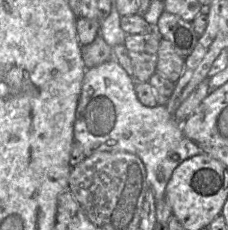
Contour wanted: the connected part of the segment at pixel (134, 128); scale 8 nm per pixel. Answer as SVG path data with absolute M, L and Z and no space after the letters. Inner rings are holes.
M114 58L86 69L76 109L74 141L82 145L85 157L106 151L125 151L138 156L146 168L147 181L154 192L155 201L159 201L165 196L166 186L174 170L186 159L204 152L195 142L184 136L182 123L178 123L165 106L157 105L151 108L142 105L136 95L135 84L135 80Z

